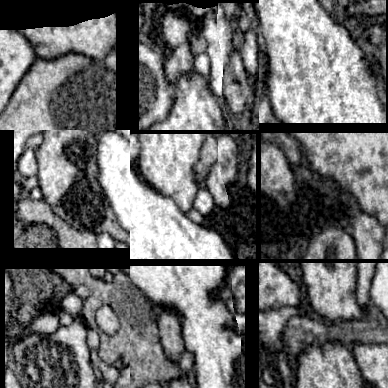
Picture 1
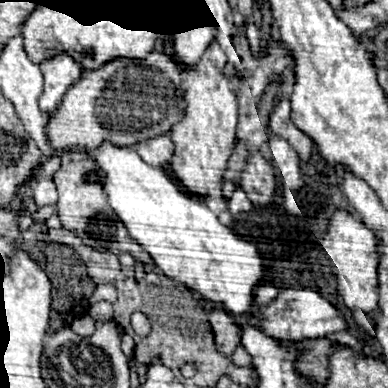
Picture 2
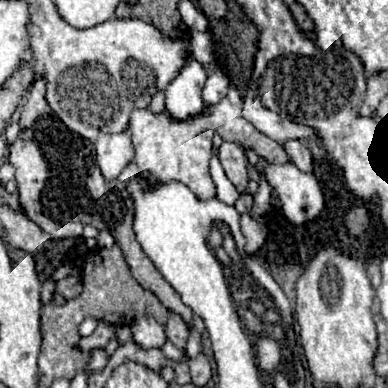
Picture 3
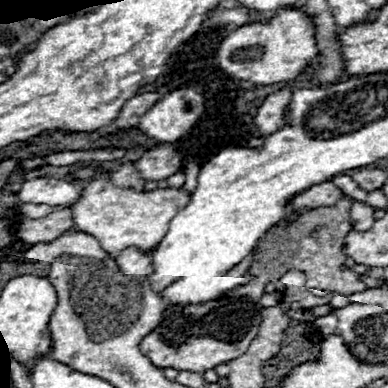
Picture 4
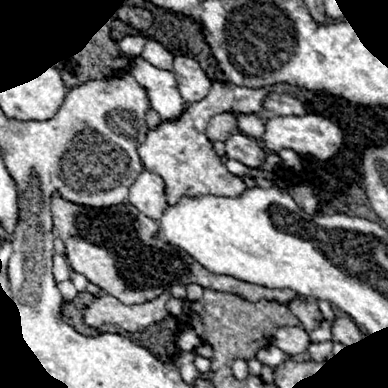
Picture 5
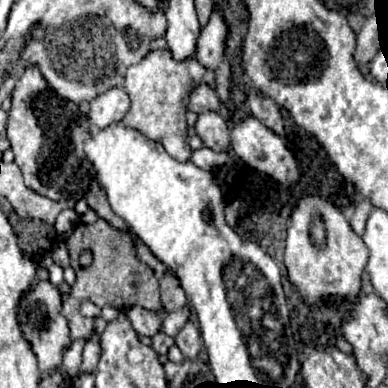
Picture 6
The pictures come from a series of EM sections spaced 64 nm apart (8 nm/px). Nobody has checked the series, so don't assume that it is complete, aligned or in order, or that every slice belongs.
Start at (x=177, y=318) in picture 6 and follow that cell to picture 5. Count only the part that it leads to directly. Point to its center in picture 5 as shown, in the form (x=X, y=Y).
(x=321, y=333)

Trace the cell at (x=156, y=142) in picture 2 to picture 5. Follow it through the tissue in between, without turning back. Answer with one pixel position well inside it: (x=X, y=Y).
(x=147, y=194)

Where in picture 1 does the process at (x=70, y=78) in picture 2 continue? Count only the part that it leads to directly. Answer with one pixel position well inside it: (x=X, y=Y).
(x=12, y=55)

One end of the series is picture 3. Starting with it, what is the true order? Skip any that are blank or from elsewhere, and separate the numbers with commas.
3, 5, 6, 4, 1, 2

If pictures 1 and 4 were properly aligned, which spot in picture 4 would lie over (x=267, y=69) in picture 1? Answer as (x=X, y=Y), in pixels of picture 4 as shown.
(x=69, y=130)

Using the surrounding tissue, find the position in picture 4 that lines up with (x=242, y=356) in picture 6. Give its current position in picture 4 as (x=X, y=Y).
(x=387, y=124)

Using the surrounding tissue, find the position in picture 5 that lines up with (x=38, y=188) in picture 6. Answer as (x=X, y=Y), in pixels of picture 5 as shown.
(x=132, y=298)

